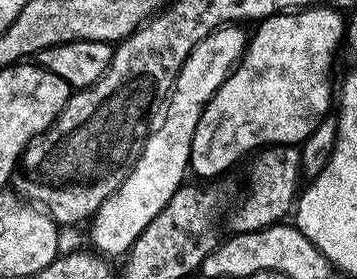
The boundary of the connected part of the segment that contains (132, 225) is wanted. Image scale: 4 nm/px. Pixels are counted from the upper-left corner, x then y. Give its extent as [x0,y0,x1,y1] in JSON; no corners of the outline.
[90,23,248,257]

